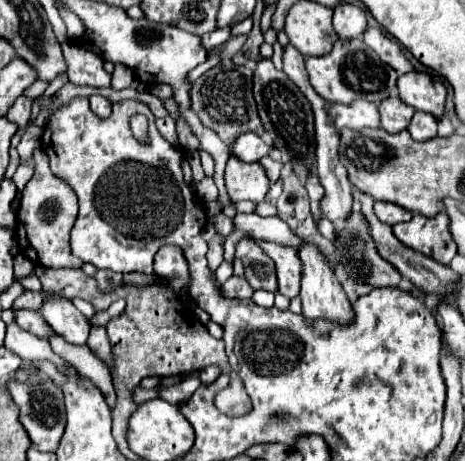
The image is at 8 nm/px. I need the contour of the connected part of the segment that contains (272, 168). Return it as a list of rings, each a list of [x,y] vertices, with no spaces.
[[[262,157],[258,163],[264,167],[264,171],[272,183],[276,183],[280,179],[280,169],[282,169],[280,161],[274,161],[272,157]]]

